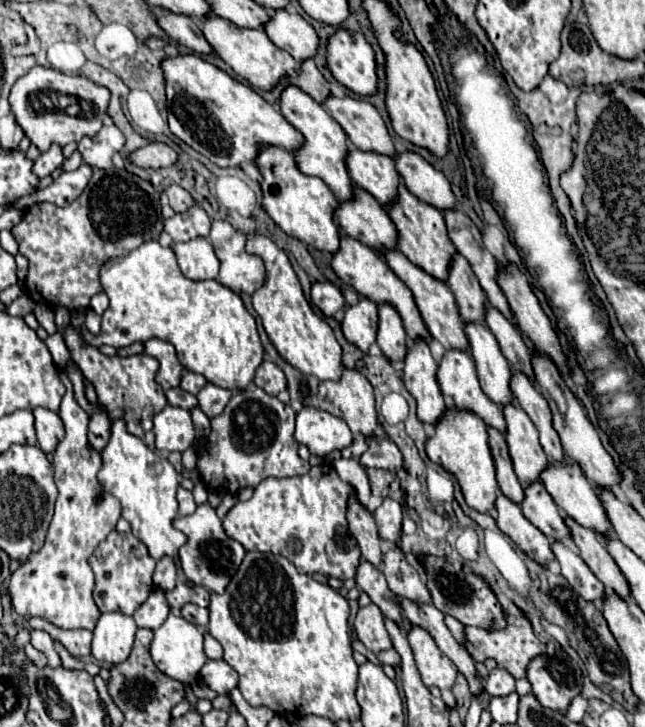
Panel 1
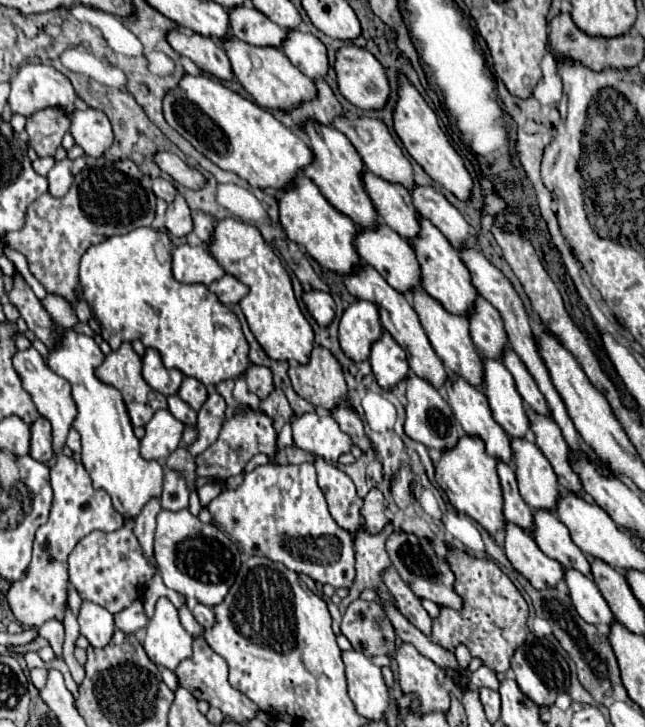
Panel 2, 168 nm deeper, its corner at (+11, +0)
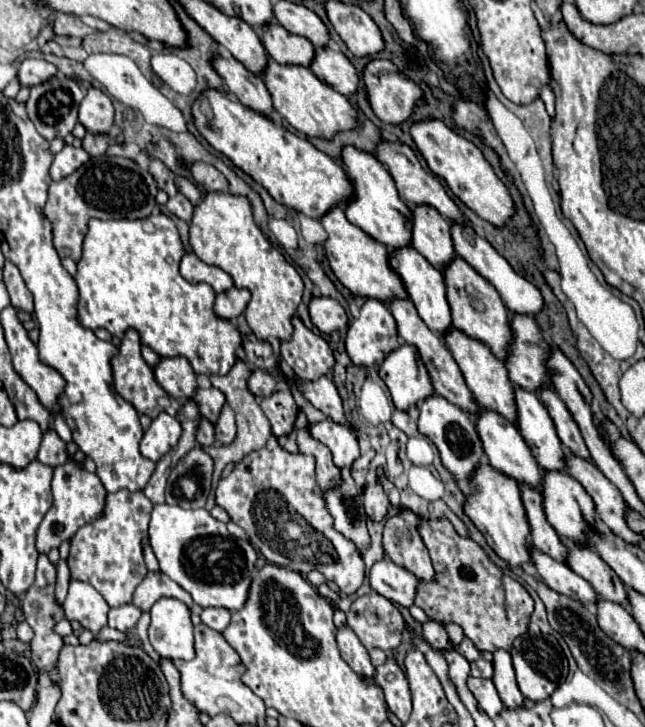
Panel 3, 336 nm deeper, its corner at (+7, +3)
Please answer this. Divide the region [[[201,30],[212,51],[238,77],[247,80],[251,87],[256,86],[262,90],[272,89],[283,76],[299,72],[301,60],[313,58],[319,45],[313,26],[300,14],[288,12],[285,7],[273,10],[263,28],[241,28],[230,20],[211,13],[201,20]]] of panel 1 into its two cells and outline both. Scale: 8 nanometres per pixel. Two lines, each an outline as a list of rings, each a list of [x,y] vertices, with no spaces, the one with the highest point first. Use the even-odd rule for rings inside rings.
[[[285,7],[273,10],[263,29],[276,47],[286,50],[299,63],[317,52],[319,39],[313,26]]]
[[[211,13],[201,20],[201,30],[212,51],[220,56],[238,77],[247,80],[251,87],[272,89],[283,76],[299,72],[299,62],[286,50],[276,47],[263,28],[241,28],[230,20]]]

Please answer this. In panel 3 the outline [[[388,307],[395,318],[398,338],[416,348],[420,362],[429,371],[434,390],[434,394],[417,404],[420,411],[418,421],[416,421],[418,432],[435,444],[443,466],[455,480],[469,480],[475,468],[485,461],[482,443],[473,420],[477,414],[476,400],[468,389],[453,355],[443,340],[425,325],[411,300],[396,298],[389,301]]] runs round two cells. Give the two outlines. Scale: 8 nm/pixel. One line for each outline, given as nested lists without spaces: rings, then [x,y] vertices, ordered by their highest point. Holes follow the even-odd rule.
[[[396,298],[388,303],[389,311],[391,315],[395,318],[398,338],[407,343],[407,345],[412,345],[416,348],[418,352],[420,362],[425,365],[427,371],[429,371],[429,377],[432,383],[434,394],[441,395],[449,401],[460,407],[461,409],[466,410],[471,417],[475,417],[477,414],[477,405],[476,400],[468,389],[465,379],[459,369],[459,365],[453,359],[453,355],[447,347],[443,340],[438,337],[425,323],[423,319],[419,317],[415,305],[408,298]]]
[[[436,394],[429,395],[417,406],[420,411],[418,421],[416,421],[418,432],[435,444],[443,466],[455,480],[469,480],[475,468],[485,461],[482,443],[479,440],[473,417],[466,410]]]

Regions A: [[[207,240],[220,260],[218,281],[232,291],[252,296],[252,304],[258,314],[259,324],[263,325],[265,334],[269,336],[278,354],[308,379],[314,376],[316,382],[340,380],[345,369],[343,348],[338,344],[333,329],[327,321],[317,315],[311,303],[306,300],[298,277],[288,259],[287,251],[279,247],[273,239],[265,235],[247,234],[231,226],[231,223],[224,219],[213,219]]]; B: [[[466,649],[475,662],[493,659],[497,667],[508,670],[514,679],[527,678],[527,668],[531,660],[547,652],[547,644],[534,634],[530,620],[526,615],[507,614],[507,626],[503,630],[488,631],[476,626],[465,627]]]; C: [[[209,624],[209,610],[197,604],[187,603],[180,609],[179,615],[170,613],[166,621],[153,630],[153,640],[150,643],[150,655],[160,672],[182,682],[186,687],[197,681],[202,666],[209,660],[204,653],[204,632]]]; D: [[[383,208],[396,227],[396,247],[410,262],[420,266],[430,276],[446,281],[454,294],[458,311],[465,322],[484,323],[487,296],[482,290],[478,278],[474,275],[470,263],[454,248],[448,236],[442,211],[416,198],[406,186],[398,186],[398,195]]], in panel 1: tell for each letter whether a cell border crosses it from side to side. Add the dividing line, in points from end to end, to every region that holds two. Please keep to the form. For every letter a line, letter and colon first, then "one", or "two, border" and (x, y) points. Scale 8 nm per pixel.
A: two, border (249, 234), (245, 247), (261, 259), (264, 267), (263, 281), (251, 295)
B: one
C: two, border (179, 615), (194, 623), (203, 632)
D: two, border (456, 250), (447, 265), (446, 280)

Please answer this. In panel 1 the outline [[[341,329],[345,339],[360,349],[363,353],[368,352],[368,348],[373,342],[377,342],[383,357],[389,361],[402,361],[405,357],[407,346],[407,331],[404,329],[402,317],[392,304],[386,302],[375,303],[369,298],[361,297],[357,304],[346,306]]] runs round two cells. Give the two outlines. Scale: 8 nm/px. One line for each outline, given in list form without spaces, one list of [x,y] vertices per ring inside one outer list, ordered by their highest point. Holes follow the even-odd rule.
[[[361,297],[357,304],[346,306],[341,329],[345,339],[363,353],[376,341],[378,329],[377,303]]]
[[[386,302],[377,303],[378,329],[376,341],[383,357],[389,361],[402,361],[405,357],[407,346],[407,331],[404,329],[402,317],[392,304]]]

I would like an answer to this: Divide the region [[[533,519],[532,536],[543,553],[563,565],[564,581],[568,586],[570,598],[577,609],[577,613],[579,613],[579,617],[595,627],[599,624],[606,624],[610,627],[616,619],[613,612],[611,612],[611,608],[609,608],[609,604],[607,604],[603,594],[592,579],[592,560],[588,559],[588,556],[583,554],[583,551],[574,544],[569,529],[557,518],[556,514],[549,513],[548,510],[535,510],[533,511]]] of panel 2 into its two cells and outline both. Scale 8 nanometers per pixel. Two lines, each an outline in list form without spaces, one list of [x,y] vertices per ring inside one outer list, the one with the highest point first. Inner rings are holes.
[[[535,510],[533,519],[532,536],[542,552],[563,565],[564,569],[577,570],[586,578],[592,578],[592,560],[574,544],[569,529],[556,514],[548,510]]]
[[[564,569],[564,581],[579,617],[593,626],[611,626],[616,619],[592,578],[586,578],[577,570]]]

